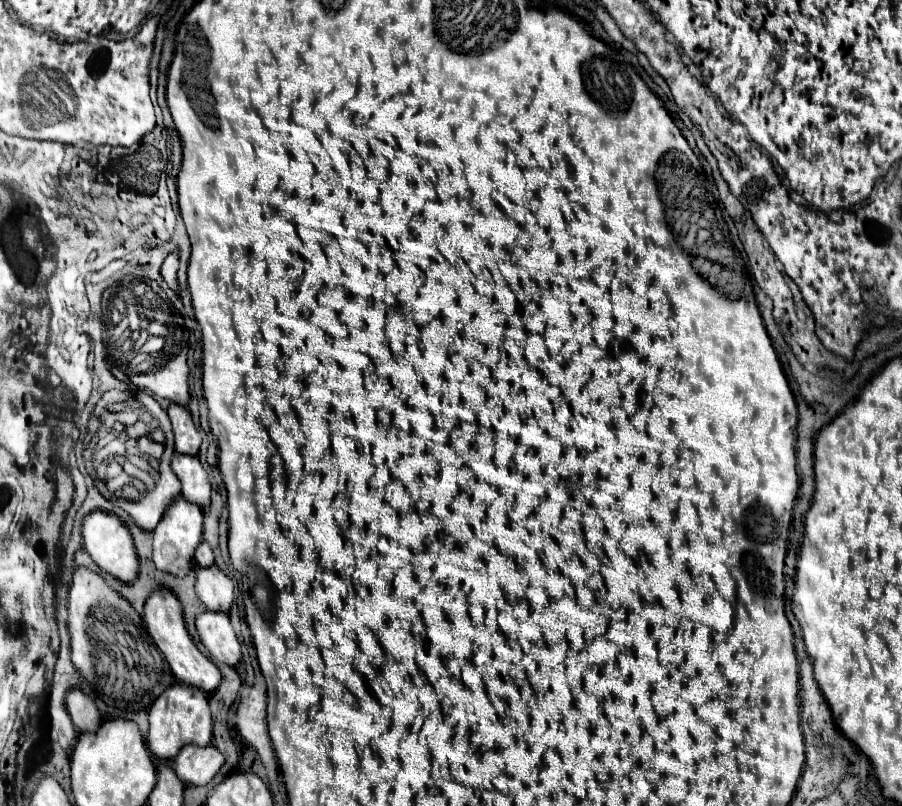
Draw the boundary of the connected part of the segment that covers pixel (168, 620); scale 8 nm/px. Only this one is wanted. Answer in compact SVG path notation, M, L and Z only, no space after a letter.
M164 588L152 592L152 596L144 604L144 622L146 622L148 634L152 636L152 640L156 642L156 646L164 654L164 658L170 664L170 670L178 682L200 688L206 694L210 694L212 690L216 690L220 686L220 680L222 680L220 670L192 642L192 638L186 630L186 624L184 624L180 600L176 600L176 596L172 596L172 592L168 592Z

